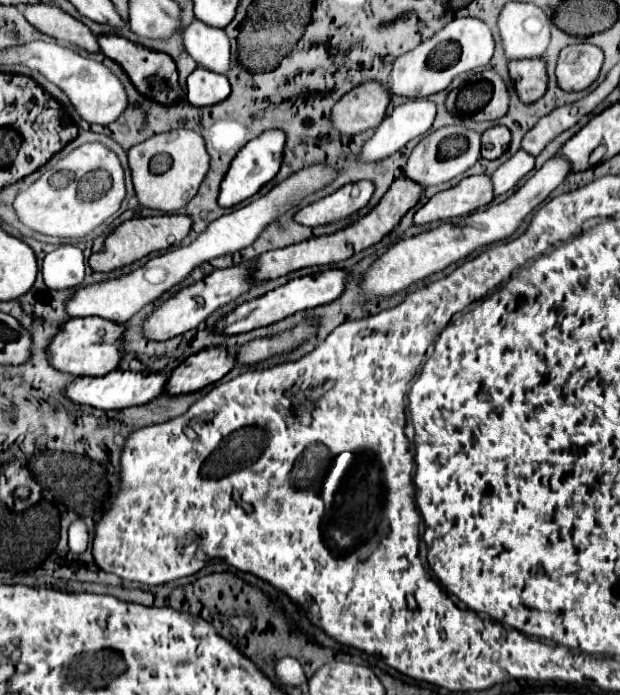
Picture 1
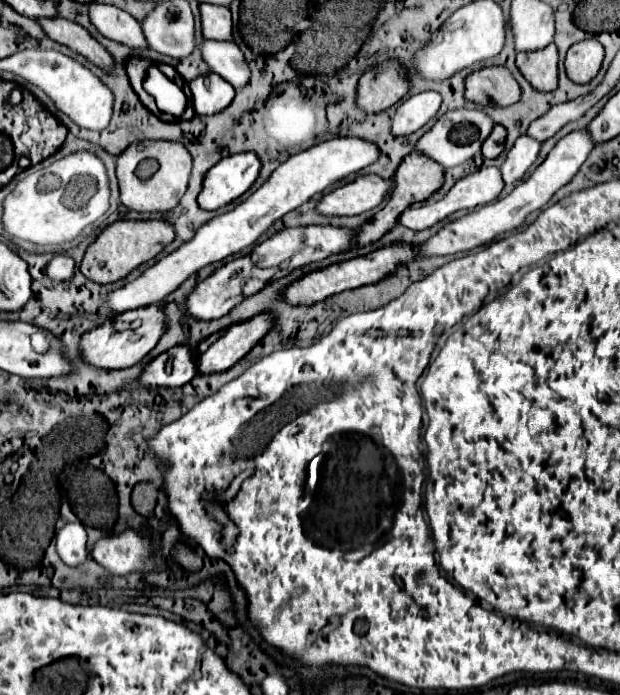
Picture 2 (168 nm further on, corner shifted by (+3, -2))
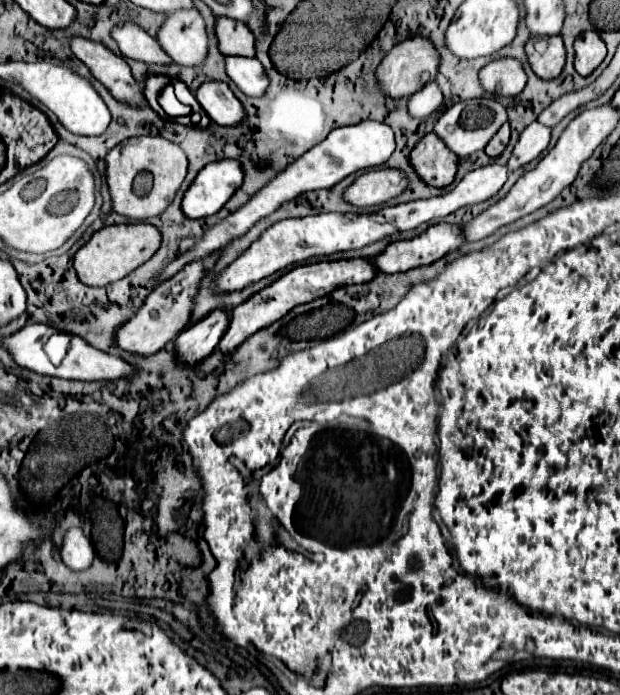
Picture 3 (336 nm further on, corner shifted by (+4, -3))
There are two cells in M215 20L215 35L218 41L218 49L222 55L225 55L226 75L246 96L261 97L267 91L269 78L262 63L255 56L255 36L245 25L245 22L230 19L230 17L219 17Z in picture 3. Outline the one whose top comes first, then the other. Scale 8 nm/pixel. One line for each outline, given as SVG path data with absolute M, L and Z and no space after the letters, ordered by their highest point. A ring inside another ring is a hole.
M219 17L216 20L218 49L225 56L255 56L255 36L245 22Z
M225 56L225 72L246 96L261 97L269 86L269 78L256 56Z

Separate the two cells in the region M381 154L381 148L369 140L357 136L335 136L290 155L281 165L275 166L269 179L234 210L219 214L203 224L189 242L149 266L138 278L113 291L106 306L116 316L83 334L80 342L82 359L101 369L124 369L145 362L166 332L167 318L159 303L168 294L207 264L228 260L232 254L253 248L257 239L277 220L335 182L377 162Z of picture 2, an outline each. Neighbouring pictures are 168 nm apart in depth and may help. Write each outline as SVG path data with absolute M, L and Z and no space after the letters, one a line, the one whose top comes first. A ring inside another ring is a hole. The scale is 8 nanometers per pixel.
M335 136L319 145L312 145L290 155L281 165L275 166L269 179L234 210L219 214L203 224L189 242L149 266L138 278L113 291L107 298L106 306L116 315L161 303L168 294L179 288L181 283L204 266L228 260L232 254L253 248L257 239L277 220L308 202L313 195L325 191L335 182L377 162L381 154L381 148L369 140L357 136Z
M159 303L116 314L101 326L83 334L80 342L82 359L101 369L124 369L145 362L148 354L166 332L165 320L165 312Z

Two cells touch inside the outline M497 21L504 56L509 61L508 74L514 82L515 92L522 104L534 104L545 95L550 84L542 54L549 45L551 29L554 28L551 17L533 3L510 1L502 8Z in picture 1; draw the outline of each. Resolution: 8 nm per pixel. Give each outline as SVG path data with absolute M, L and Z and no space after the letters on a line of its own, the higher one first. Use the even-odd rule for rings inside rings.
M508 2L498 16L498 32L508 61L540 58L550 42L551 17L533 3Z
M542 57L509 61L508 74L522 104L534 104L548 90L549 77Z

